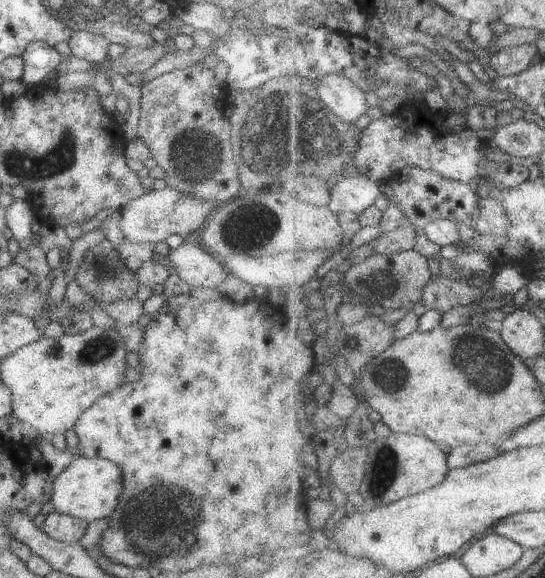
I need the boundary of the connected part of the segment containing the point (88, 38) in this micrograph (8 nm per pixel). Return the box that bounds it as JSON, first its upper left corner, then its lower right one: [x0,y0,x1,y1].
[66,30,109,65]

